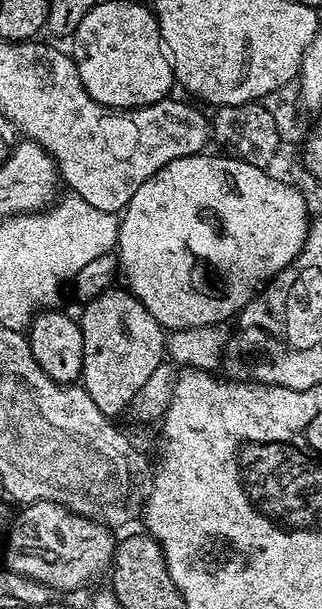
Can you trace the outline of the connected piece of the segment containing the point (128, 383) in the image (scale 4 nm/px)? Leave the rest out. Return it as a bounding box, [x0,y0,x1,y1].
[79,289,167,417]

